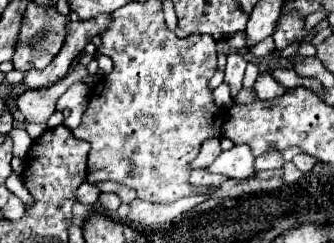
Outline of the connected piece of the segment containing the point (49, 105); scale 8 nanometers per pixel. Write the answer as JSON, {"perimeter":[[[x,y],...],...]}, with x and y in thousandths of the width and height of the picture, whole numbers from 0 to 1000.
{"perimeter":[[[231,267],[195,325],[171,333],[141,366],[81,366],[51,399],[51,449],[75,473],[81,506],[141,506],[165,457],[171,407],[225,342],[260,309],[249,267]]]}

